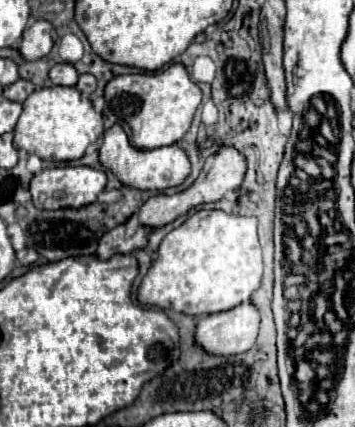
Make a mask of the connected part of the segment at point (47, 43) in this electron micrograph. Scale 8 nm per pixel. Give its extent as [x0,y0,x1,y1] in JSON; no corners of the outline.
[20,20,54,60]

